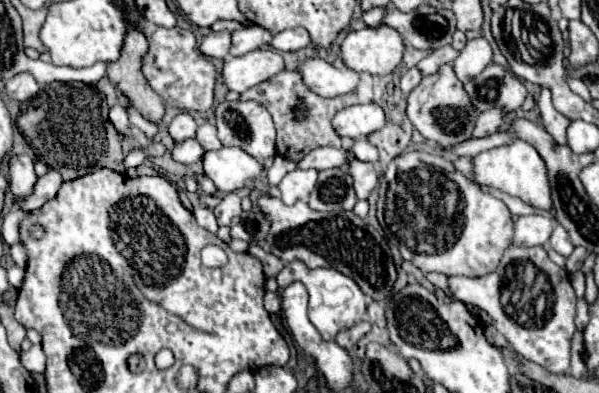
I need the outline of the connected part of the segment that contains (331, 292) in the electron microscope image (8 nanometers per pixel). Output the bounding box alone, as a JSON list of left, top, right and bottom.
[276,260,366,340]

